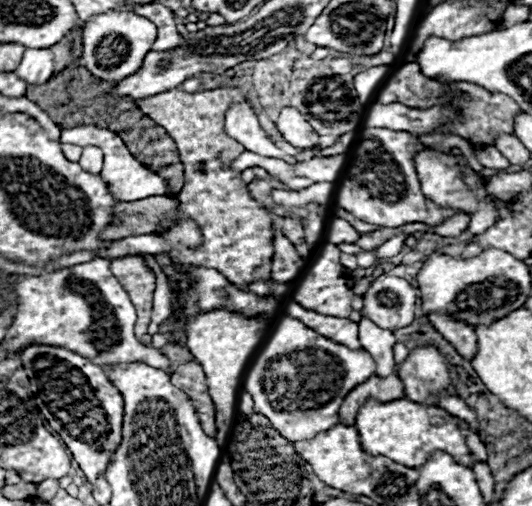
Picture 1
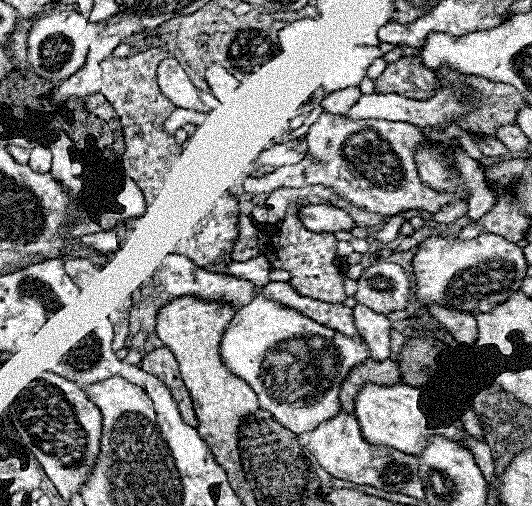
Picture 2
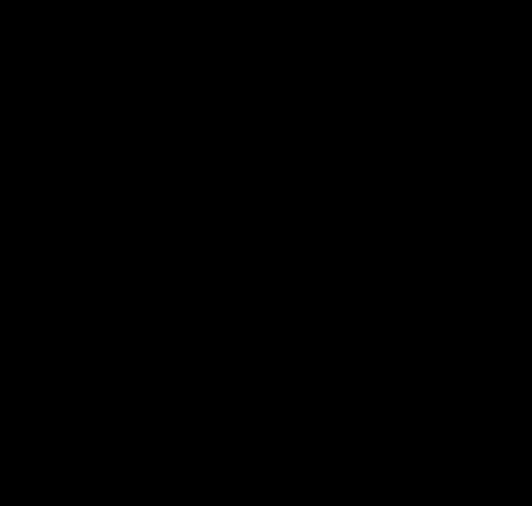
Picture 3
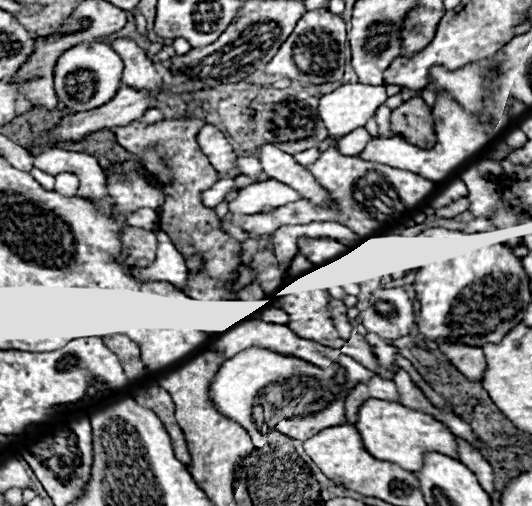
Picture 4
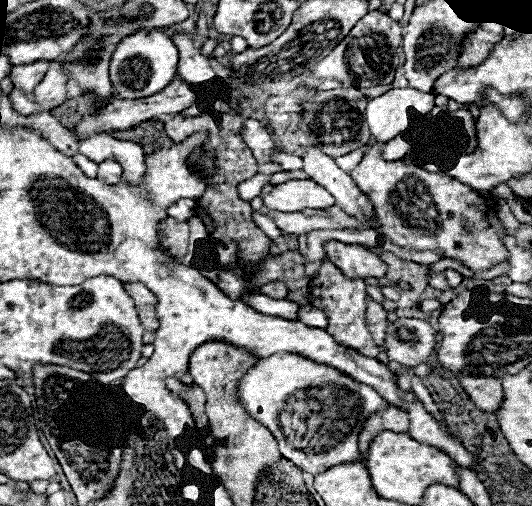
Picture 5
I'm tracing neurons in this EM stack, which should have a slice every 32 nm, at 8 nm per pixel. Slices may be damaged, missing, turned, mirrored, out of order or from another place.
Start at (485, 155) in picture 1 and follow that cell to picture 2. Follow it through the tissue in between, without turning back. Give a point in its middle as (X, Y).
(493, 148)

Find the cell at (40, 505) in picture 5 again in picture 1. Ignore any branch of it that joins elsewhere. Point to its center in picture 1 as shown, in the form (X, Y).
(24, 491)

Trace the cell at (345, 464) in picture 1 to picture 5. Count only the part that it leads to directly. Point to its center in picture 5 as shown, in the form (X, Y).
(347, 490)

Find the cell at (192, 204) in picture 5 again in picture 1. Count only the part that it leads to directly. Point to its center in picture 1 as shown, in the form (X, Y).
(129, 179)

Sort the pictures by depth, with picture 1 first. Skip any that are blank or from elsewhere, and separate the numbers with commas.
1, 2, 4, 5

